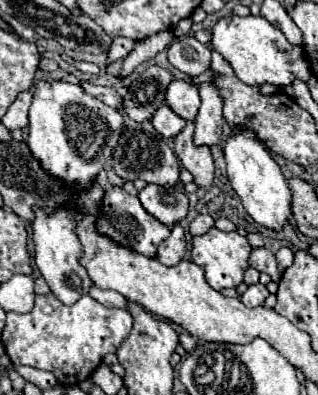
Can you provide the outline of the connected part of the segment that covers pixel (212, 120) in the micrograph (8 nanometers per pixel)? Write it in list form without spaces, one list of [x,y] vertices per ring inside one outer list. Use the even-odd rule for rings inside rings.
[[[199,84],[201,106],[195,118],[195,144],[213,146],[221,140],[223,134],[223,96],[215,84]]]

